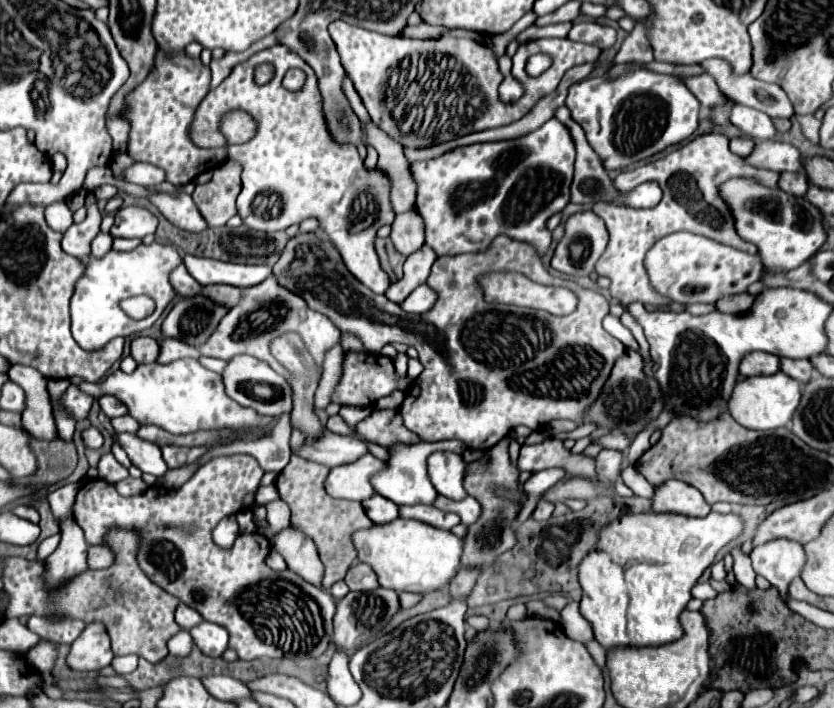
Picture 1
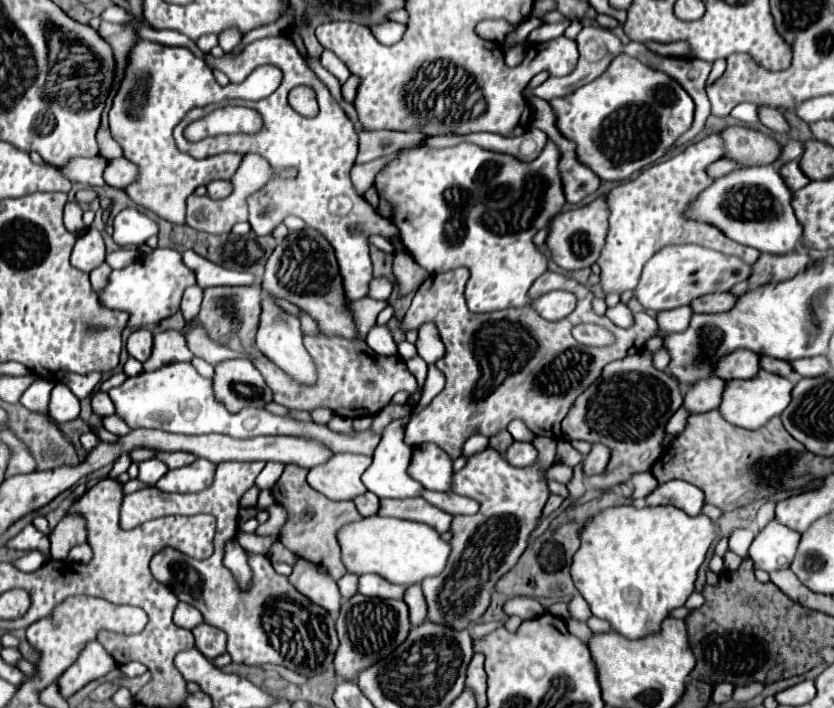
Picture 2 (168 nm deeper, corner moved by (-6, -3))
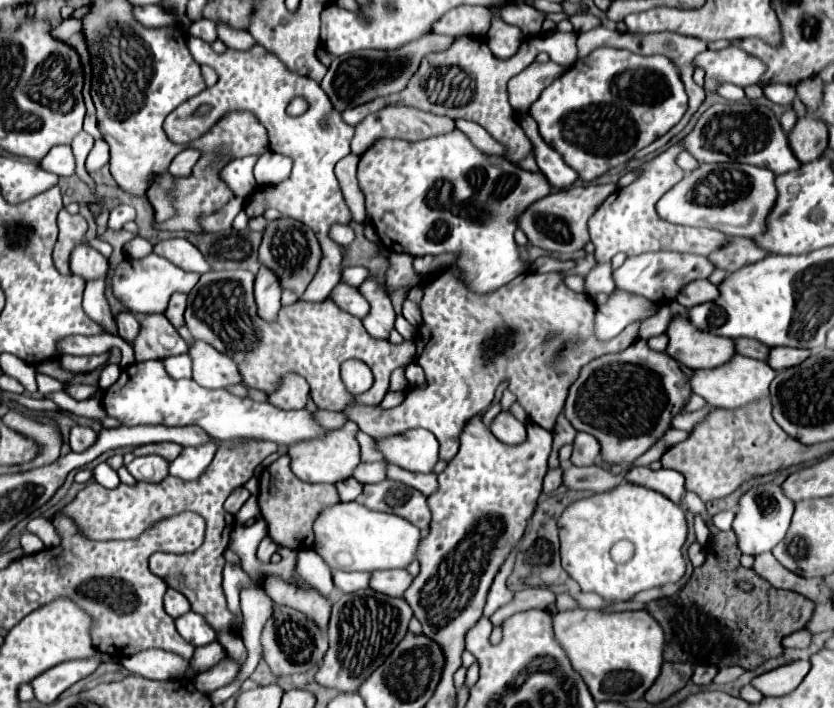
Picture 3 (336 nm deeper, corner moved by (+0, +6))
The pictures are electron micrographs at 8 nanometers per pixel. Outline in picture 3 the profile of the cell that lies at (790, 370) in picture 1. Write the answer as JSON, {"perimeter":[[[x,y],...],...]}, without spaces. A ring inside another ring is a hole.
{"perimeter":[[[744,337],[734,339],[734,349],[736,349],[736,353],[740,353],[744,357],[752,357],[752,359],[760,359],[760,361],[768,359],[768,351],[770,351],[770,347],[762,345],[760,341],[744,339]]]}

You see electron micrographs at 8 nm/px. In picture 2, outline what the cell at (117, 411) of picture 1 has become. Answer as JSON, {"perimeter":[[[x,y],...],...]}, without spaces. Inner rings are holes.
{"perimeter":[[[96,392],[92,396],[92,410],[102,418],[116,414],[116,408],[114,408],[114,404],[112,404],[112,400],[110,400],[110,396],[106,392]]]}

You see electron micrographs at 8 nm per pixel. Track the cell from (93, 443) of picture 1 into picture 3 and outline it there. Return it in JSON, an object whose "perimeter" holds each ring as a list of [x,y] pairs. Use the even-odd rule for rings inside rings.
{"perimeter":[[[76,425],[72,431],[70,431],[70,447],[72,451],[86,451],[88,445],[94,445],[96,441],[96,433],[90,429],[90,427],[80,427]]]}

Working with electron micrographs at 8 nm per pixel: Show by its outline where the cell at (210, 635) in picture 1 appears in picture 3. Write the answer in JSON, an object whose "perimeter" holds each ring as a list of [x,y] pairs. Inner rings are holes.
{"perimeter":[[[190,611],[188,615],[178,617],[176,619],[176,629],[194,647],[208,645],[208,643],[216,641],[216,631],[206,623],[206,619],[202,615],[198,615],[194,611]]]}

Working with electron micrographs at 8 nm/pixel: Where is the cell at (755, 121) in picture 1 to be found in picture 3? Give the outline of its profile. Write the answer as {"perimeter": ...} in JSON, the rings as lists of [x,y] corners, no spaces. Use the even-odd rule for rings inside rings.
{"perimeter":[[[718,83],[716,93],[718,93],[720,97],[724,97],[726,101],[732,101],[732,103],[744,101],[744,97],[746,97],[746,95],[744,95],[744,89],[738,87],[738,85],[732,85],[732,83]]]}

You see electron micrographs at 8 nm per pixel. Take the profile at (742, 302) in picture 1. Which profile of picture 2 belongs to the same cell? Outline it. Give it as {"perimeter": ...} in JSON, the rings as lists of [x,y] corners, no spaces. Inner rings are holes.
{"perimeter":[[[730,292],[724,294],[706,294],[702,298],[696,298],[692,302],[692,310],[700,314],[718,314],[718,312],[728,312],[736,304],[736,296]]]}

